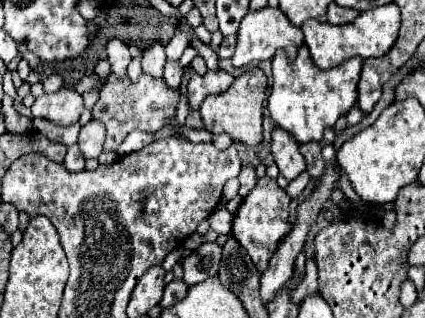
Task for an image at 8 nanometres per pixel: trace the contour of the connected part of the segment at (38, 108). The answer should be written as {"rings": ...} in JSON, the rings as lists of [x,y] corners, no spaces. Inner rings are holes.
{"rings":[[[60,87],[56,93],[40,95],[30,107],[30,111],[32,117],[50,119],[58,125],[70,125],[80,119],[80,113],[84,111],[84,103],[80,93],[76,93],[70,87]]]}

